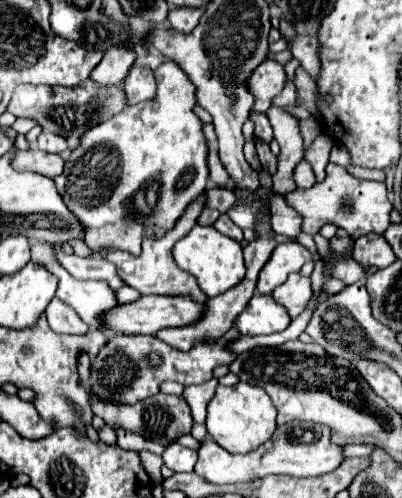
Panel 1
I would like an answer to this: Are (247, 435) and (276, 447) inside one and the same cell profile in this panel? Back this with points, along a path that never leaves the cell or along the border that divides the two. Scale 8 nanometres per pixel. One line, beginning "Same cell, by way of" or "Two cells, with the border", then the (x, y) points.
Two cells, with the border (209, 436), (219, 446), (225, 448), (227, 452), (243, 455), (253, 452), (261, 444), (270, 440), (278, 425)

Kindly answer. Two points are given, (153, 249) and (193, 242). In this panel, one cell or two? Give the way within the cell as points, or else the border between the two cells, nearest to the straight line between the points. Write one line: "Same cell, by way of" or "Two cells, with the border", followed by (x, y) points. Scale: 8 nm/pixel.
Two cells, with the border (197, 225), (193, 226), (187, 236), (181, 238), (175, 244), (172, 251), (177, 266), (181, 270), (188, 272), (192, 277), (195, 277), (197, 282)

